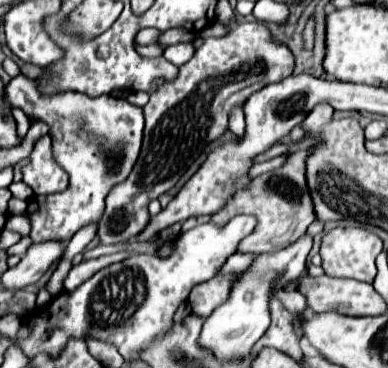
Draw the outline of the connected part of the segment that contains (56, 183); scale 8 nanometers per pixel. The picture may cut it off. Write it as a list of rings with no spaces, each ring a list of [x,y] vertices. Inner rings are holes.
[[[42,136],[36,142],[30,162],[24,166],[24,182],[34,190],[34,194],[40,196],[62,192],[68,186],[68,174],[56,164],[52,156],[50,136]]]

